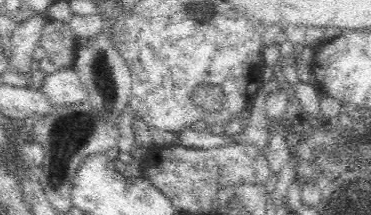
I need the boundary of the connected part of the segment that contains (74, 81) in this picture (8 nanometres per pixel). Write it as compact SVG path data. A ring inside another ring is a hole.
M74 70L47 75L39 91L53 108L71 106L87 99L86 89Z

